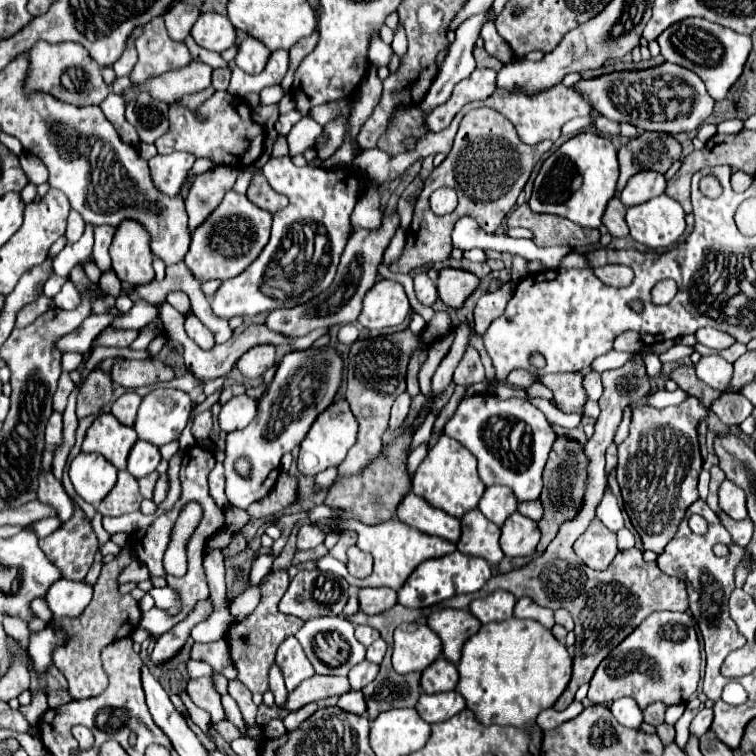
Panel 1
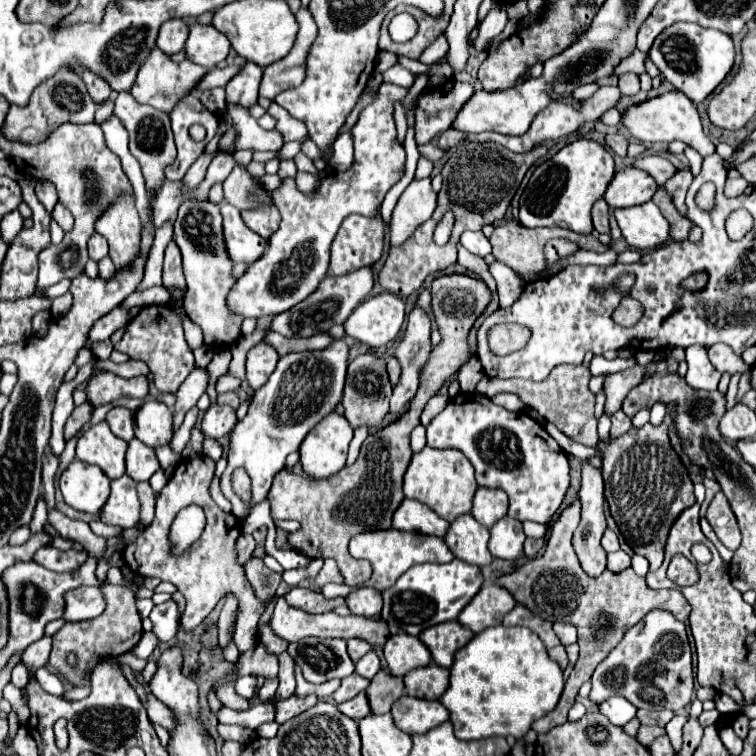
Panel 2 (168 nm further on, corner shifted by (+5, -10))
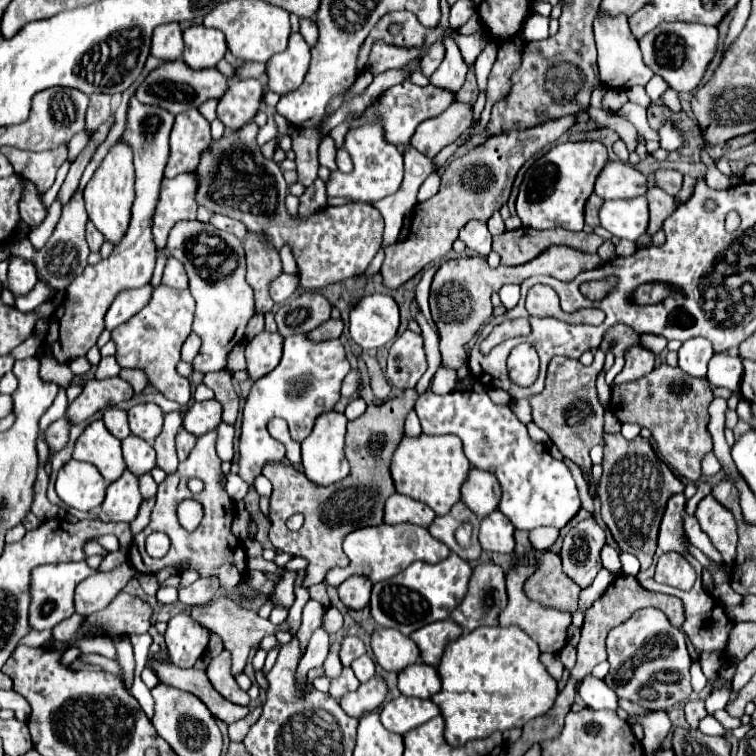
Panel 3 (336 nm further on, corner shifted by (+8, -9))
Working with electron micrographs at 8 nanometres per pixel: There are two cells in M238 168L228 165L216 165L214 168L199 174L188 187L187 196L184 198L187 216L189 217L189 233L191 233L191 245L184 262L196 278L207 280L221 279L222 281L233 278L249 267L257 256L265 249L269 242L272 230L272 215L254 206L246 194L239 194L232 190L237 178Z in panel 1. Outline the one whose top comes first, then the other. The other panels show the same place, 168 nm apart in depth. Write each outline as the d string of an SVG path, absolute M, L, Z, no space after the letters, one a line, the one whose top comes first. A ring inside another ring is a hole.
M216 165L199 174L188 187L184 198L189 233L199 228L211 213L219 207L225 193L232 190L237 178L238 168L228 165Z
M235 190L225 193L221 204L191 234L191 245L184 262L196 278L207 280L233 278L249 267L265 249L272 230L272 215L254 206L246 194Z

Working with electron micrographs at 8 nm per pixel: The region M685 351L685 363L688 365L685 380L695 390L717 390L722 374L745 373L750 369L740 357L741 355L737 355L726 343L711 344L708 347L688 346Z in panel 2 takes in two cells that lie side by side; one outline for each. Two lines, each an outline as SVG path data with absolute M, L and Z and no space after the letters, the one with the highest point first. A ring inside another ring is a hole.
M726 343L711 344L707 347L707 355L713 366L722 374L733 375L748 371L744 360Z
M688 346L685 351L688 365L685 380L689 386L695 390L717 390L722 373L710 362L707 347Z

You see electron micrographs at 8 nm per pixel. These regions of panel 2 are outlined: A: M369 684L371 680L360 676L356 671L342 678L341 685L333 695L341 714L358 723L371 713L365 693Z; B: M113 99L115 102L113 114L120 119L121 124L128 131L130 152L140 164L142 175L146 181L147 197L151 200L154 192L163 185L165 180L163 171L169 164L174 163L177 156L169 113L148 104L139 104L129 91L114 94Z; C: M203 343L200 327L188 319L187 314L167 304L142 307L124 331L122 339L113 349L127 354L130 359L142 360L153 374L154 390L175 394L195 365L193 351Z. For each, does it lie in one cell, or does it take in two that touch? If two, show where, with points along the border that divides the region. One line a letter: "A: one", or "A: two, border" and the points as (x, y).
A: two, border (364, 692), (360, 691), (349, 699), (336, 704)
B: one
C: two, border (181, 314), (180, 322), (184, 337), (187, 345), (193, 350)

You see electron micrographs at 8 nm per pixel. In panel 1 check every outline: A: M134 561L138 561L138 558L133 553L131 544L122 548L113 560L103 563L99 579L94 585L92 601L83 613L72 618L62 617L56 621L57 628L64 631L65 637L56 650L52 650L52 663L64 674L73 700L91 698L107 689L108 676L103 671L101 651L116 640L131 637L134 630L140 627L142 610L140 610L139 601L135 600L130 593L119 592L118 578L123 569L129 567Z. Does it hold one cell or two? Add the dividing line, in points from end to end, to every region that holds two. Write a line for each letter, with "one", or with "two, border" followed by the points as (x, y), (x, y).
A: one

